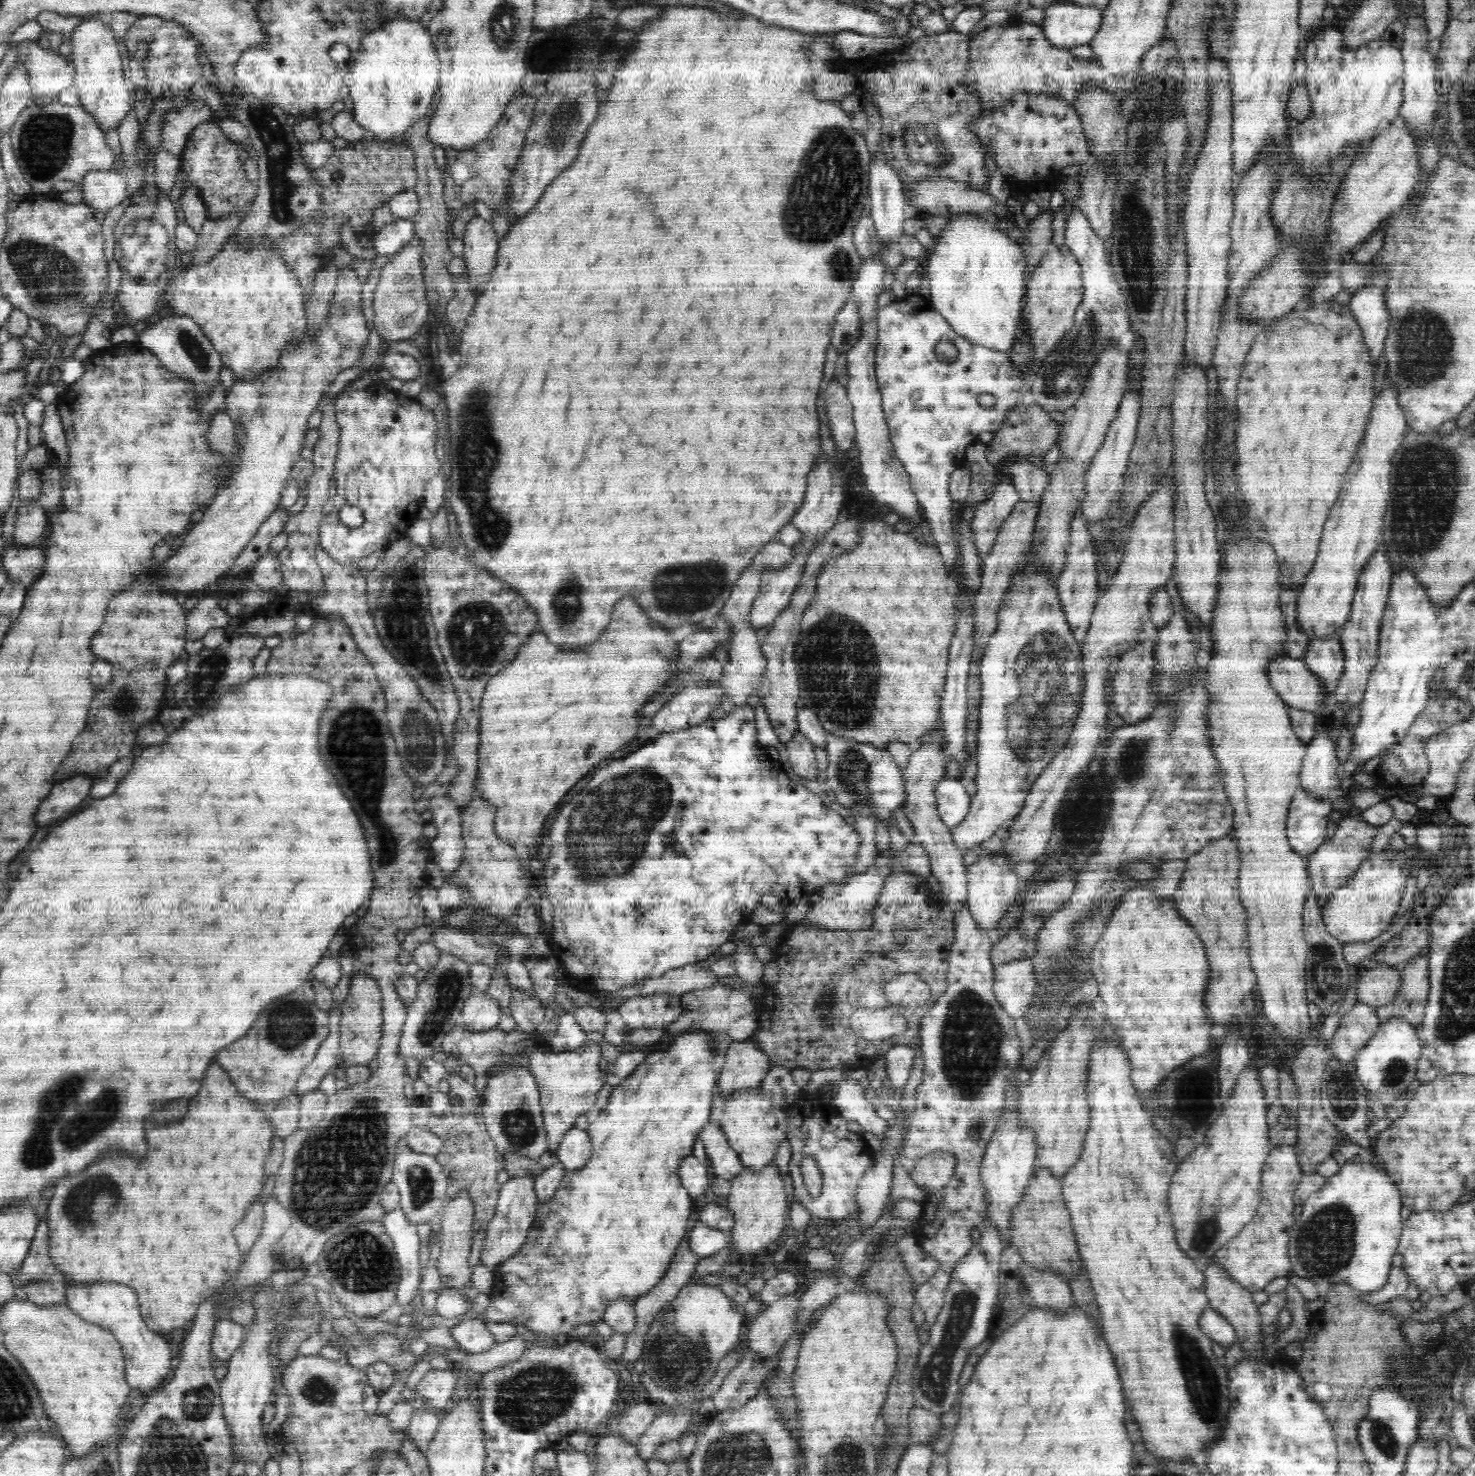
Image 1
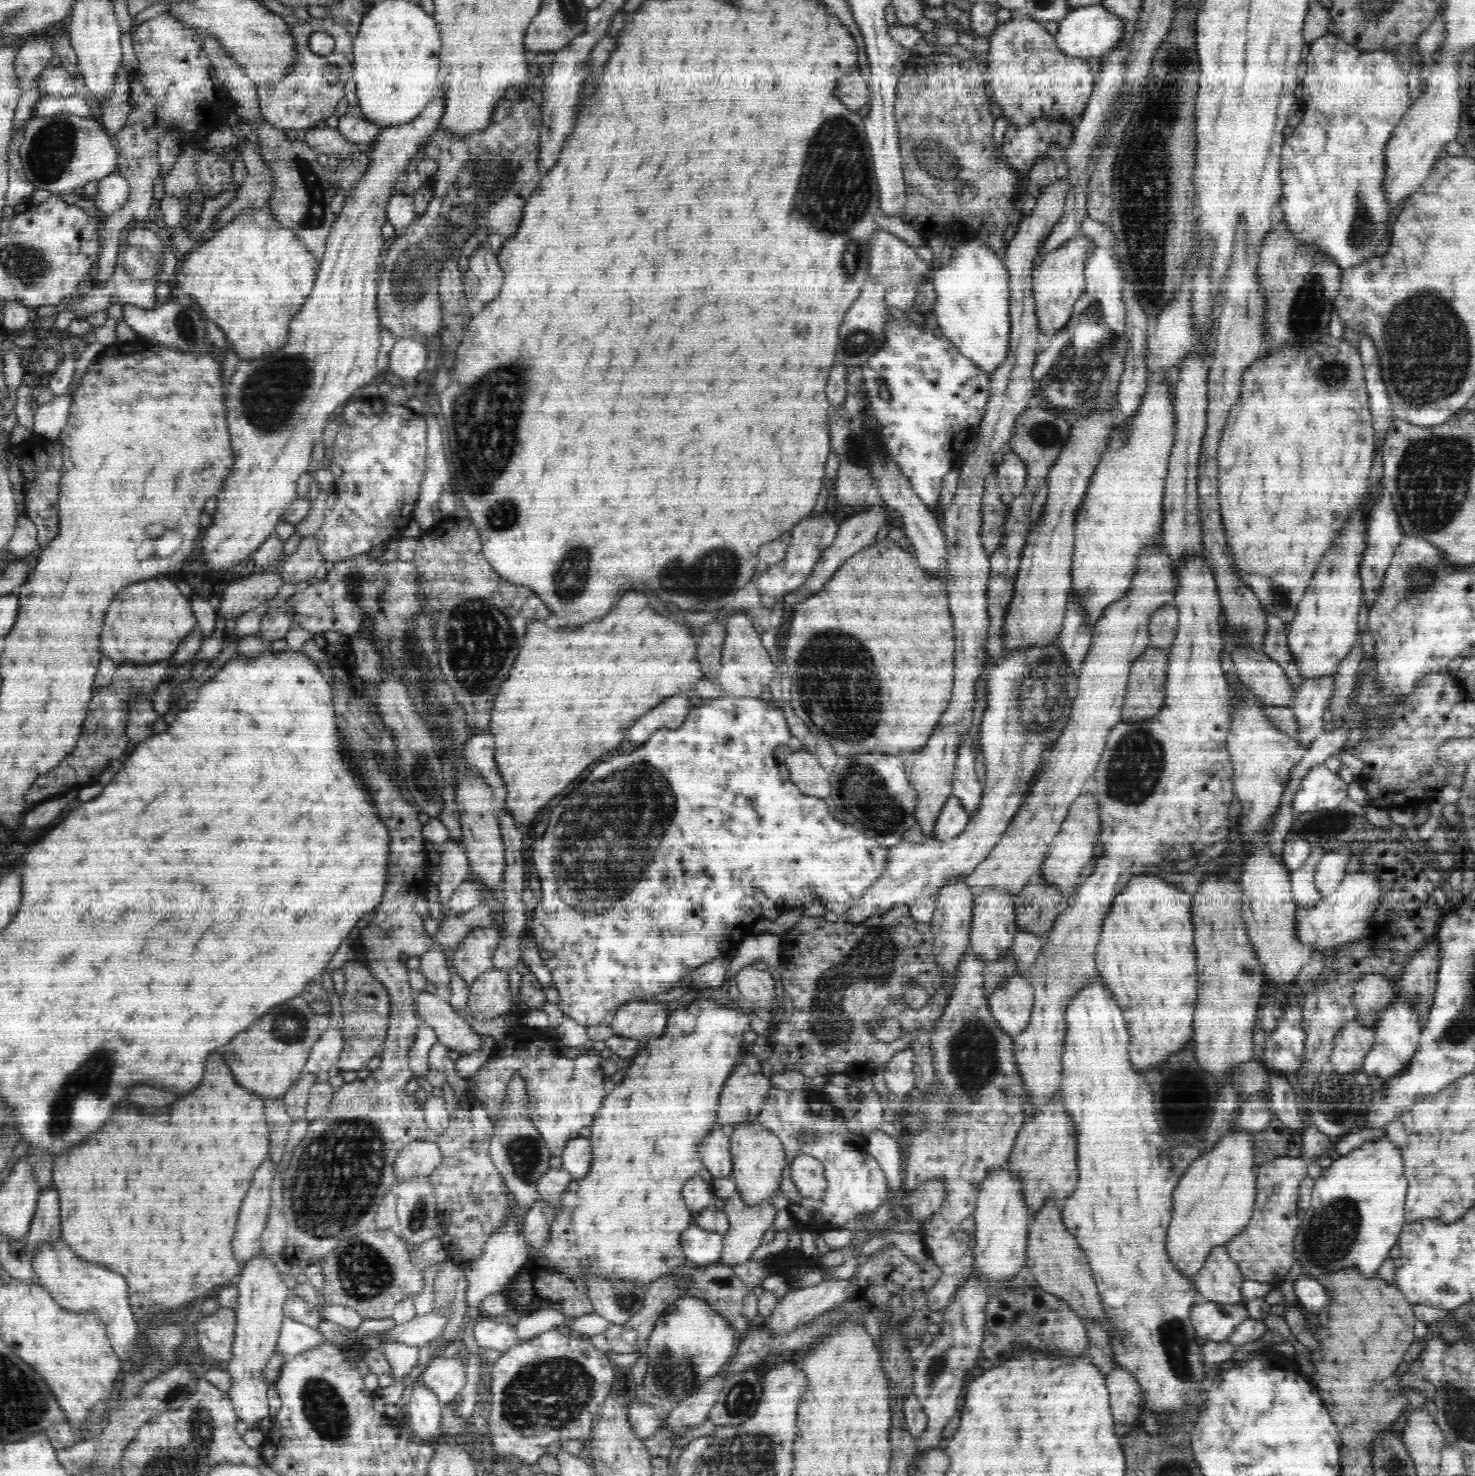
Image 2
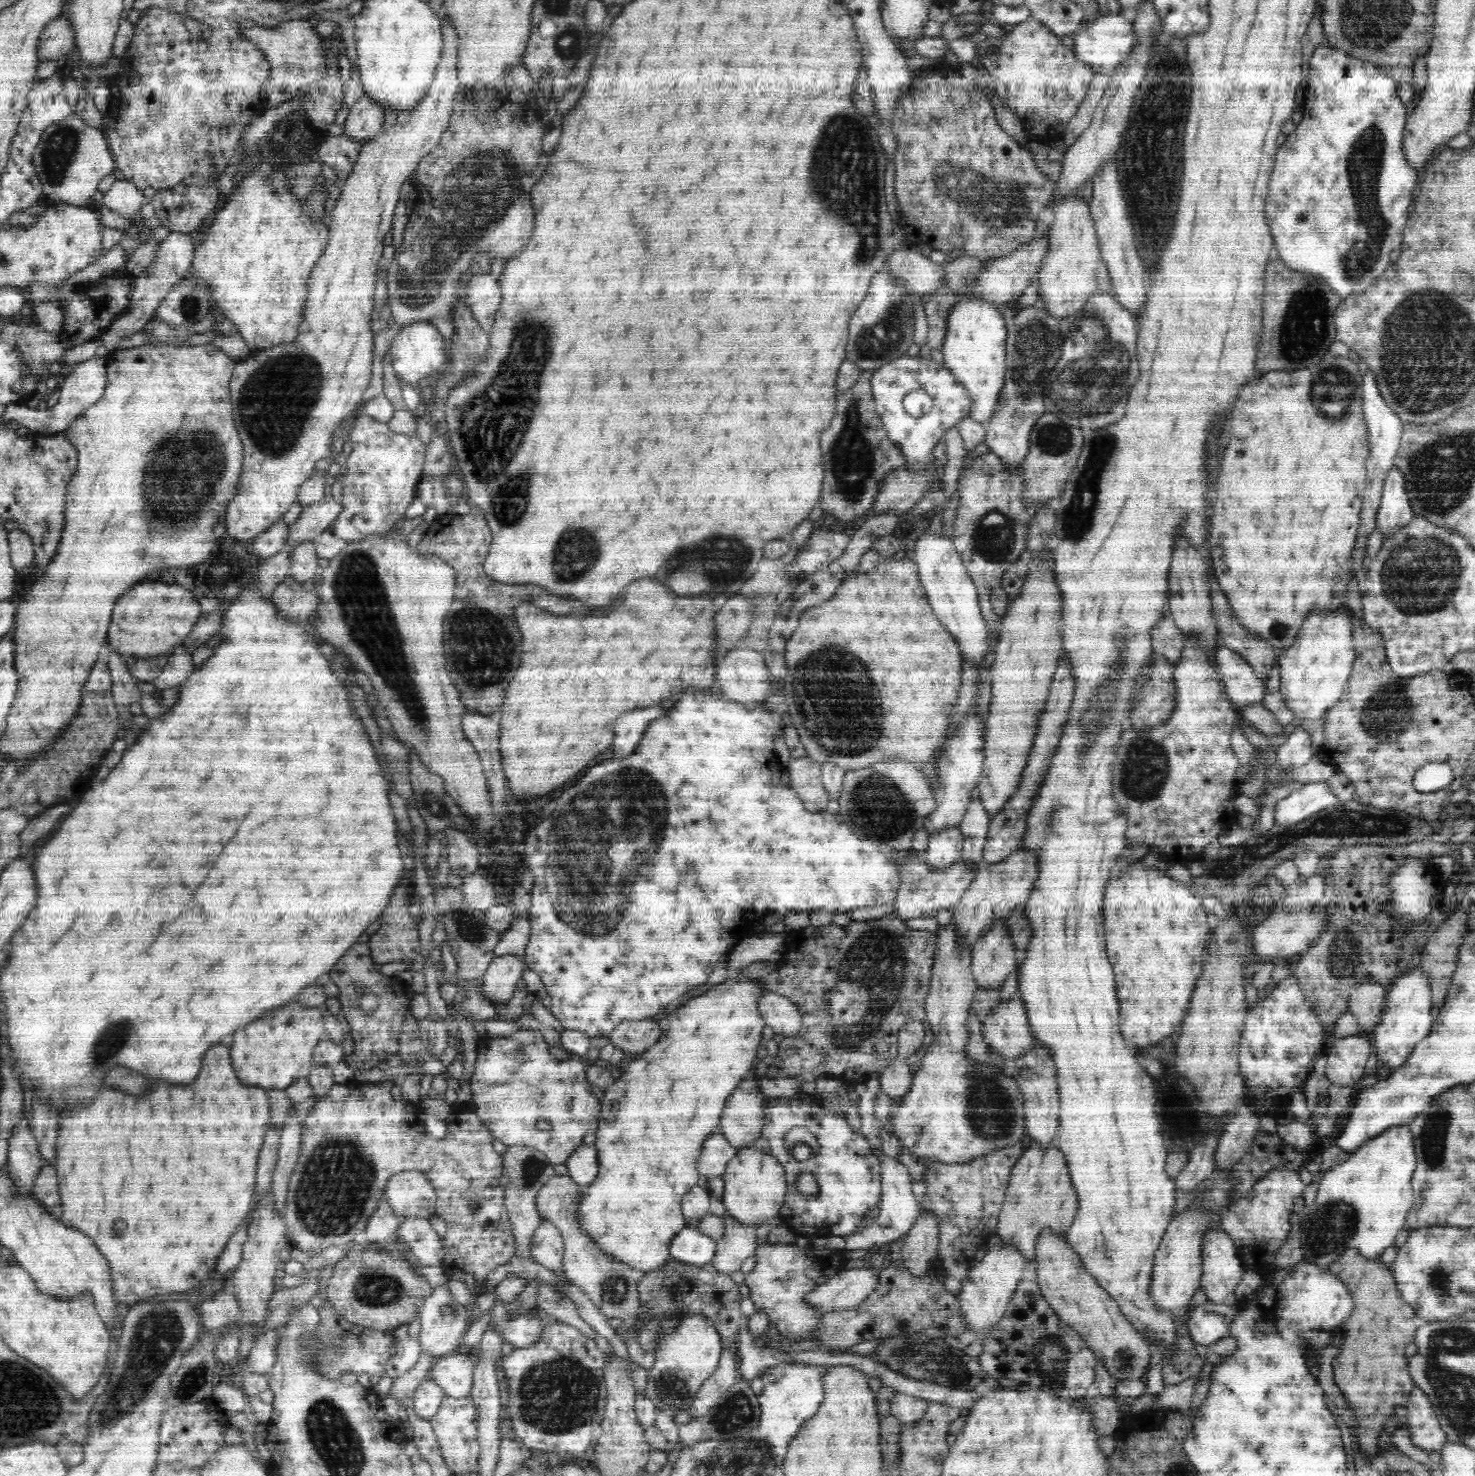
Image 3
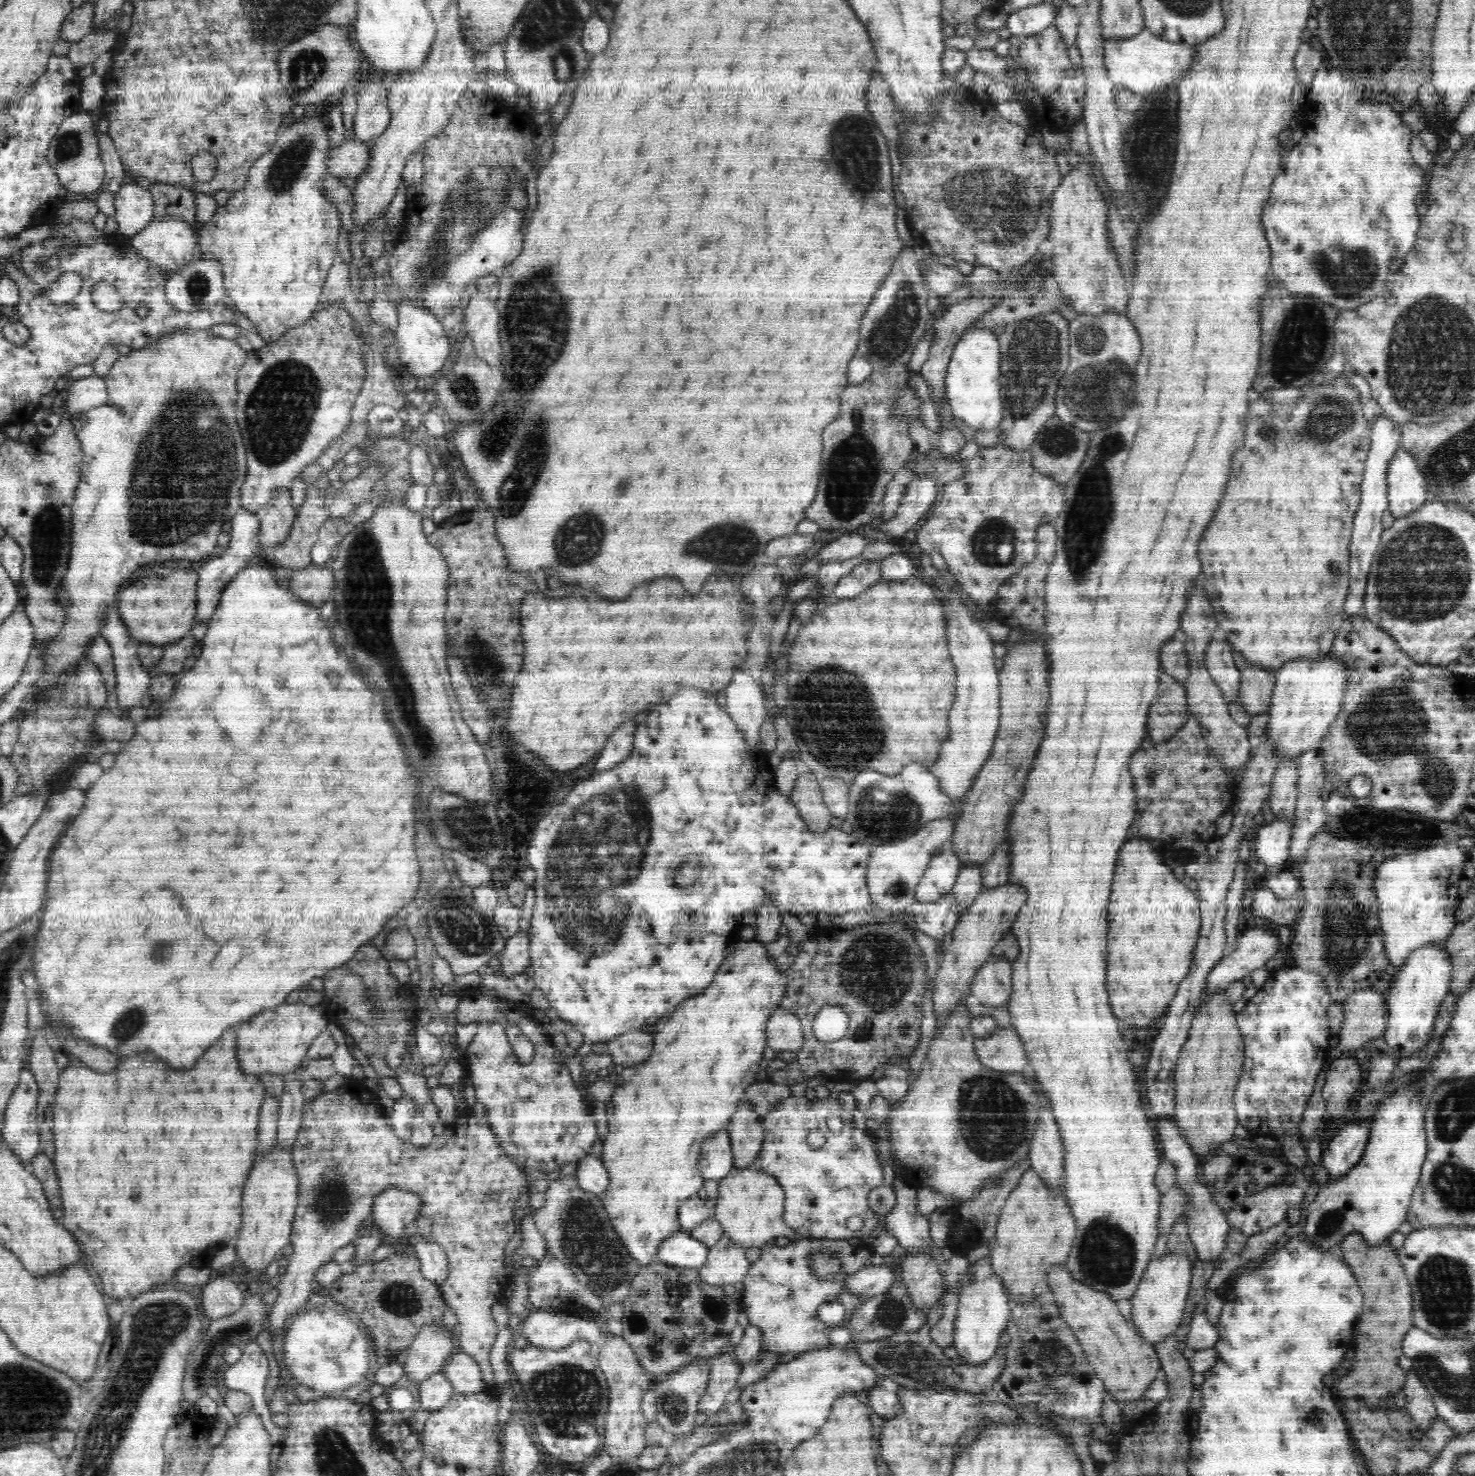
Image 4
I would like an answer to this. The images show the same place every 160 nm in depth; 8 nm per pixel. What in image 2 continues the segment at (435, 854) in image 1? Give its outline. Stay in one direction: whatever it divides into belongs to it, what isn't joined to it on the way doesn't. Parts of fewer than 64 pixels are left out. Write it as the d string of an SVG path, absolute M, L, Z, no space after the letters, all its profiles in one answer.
M448 838L437 848L441 851L439 864L441 879L438 885L439 896L437 902L448 905L450 894L456 890L461 882L468 878L470 863L462 843L456 842L453 838Z

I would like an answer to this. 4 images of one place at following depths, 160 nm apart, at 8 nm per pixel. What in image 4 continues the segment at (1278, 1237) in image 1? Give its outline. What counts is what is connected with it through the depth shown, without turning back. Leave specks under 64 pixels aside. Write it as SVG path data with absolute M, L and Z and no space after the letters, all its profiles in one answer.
M1285 1184L1251 1195L1227 1212L1230 1228L1234 1226L1248 1237L1272 1228L1287 1220L1288 1210L1294 1202L1302 1202L1304 1191L1302 1187Z

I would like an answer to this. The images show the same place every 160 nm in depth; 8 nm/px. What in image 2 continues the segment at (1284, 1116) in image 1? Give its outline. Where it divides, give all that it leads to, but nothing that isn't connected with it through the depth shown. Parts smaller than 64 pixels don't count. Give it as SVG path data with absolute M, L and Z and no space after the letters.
M1274 1116L1266 1131L1254 1134L1252 1138L1254 1149L1254 1167L1260 1168L1276 1158L1294 1157L1301 1158L1301 1138L1292 1128L1284 1126Z

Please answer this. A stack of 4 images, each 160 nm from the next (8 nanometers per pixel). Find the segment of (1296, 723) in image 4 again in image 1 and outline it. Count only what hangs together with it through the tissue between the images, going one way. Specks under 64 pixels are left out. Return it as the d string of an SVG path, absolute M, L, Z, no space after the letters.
M1386 386L1382 396L1374 400L1366 432L1355 451L1354 464L1350 464L1350 470L1344 474L1344 492L1338 496L1338 502L1324 526L1316 564L1300 588L1296 605L1297 623L1309 642L1312 638L1326 638L1327 635L1340 633L1344 628L1350 618L1358 578L1380 543L1390 494L1391 462L1402 445L1408 427L1397 398L1397 387Z

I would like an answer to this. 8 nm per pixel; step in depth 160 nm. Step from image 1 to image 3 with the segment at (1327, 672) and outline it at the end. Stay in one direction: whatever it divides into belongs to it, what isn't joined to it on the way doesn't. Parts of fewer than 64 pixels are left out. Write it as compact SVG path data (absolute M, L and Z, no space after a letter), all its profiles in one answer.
M1301 727L1293 730L1286 738L1285 743L1277 748L1277 761L1284 767L1304 766L1306 762L1315 757L1317 750L1310 746L1310 734Z

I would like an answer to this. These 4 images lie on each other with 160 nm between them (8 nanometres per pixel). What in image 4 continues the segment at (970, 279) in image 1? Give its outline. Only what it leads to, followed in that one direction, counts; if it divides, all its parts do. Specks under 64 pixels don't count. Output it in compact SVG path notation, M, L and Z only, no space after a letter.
M972 323L955 343L945 378L945 398L953 416L980 432L997 430L1002 422L1001 352L992 328Z

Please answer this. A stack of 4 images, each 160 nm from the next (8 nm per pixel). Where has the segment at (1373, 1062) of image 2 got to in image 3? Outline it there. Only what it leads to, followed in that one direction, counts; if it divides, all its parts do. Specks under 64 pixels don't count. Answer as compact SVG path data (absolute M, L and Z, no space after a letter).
M1418 964L1414 966L1410 974L1403 974L1387 988L1386 1006L1380 1022L1375 1026L1374 1041L1376 1044L1377 1058L1384 1060L1390 1068L1400 1068L1412 1054L1414 1046L1430 1034L1430 1028L1434 1024L1435 1013L1431 1000L1430 981L1426 973L1420 972Z

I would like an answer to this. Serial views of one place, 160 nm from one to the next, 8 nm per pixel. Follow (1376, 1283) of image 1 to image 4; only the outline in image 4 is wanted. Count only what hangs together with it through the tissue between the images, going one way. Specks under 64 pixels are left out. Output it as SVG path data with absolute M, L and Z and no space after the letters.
M1402 1089L1380 1101L1374 1126L1362 1159L1356 1166L1328 1182L1308 1206L1303 1236L1322 1252L1340 1244L1344 1237L1358 1233L1366 1244L1376 1247L1388 1239L1407 1220L1415 1187L1427 1156L1424 1130L1426 1102L1414 1089Z

